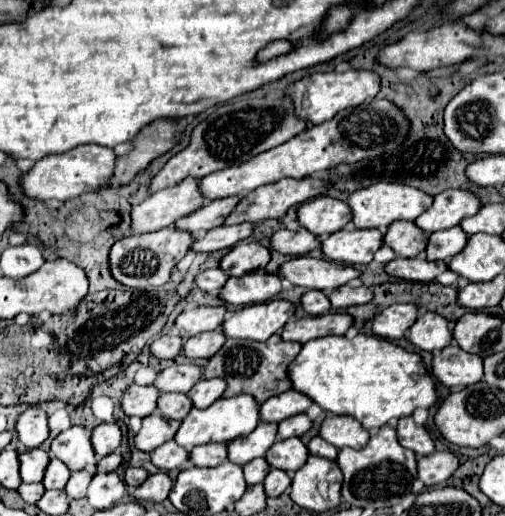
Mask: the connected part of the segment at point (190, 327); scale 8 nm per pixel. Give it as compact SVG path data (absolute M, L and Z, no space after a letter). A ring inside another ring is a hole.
M219 305L219 307L195 307L189 311L183 311L177 321L175 327L179 331L179 335L183 339L189 339L193 335L199 335L203 331L213 331L219 329L223 325L227 307Z

